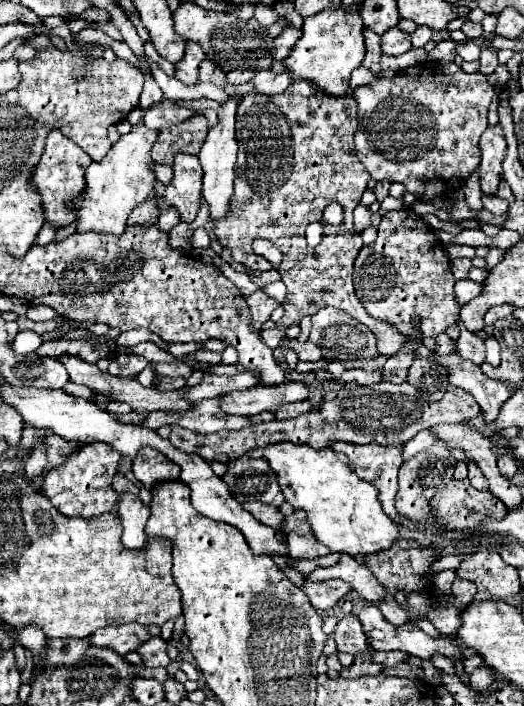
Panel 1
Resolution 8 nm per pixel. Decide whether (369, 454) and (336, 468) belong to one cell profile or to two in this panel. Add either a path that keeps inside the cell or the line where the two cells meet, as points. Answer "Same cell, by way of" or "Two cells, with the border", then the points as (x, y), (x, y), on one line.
Two cells, with the border (329, 447), (335, 452), (344, 454), (345, 460), (348, 461), (349, 466), (357, 473), (357, 476), (370, 482), (376, 488), (383, 508)

